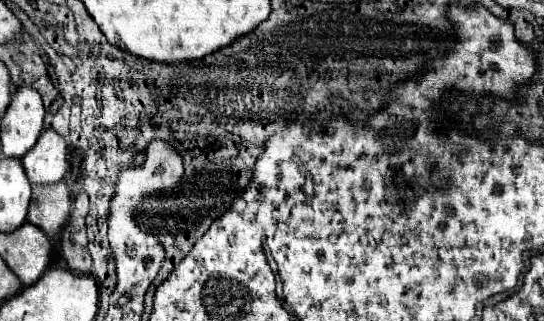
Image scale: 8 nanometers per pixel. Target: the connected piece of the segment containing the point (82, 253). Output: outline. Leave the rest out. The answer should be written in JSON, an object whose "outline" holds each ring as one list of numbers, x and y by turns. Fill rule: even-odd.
{"outline":[[80,193,74,199,72,215,68,225,62,229,62,253,68,267,78,275,90,275,92,257,86,247,86,215,88,215,88,193]]}

